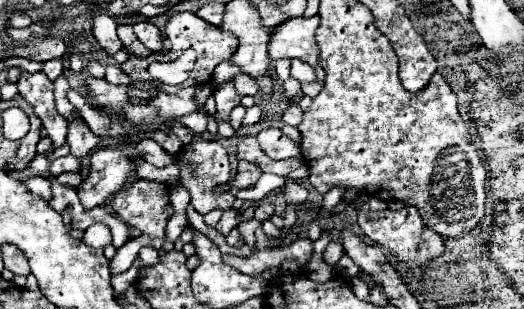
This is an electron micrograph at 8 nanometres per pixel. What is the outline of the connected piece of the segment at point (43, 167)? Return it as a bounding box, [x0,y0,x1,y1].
[30,147,55,175]

